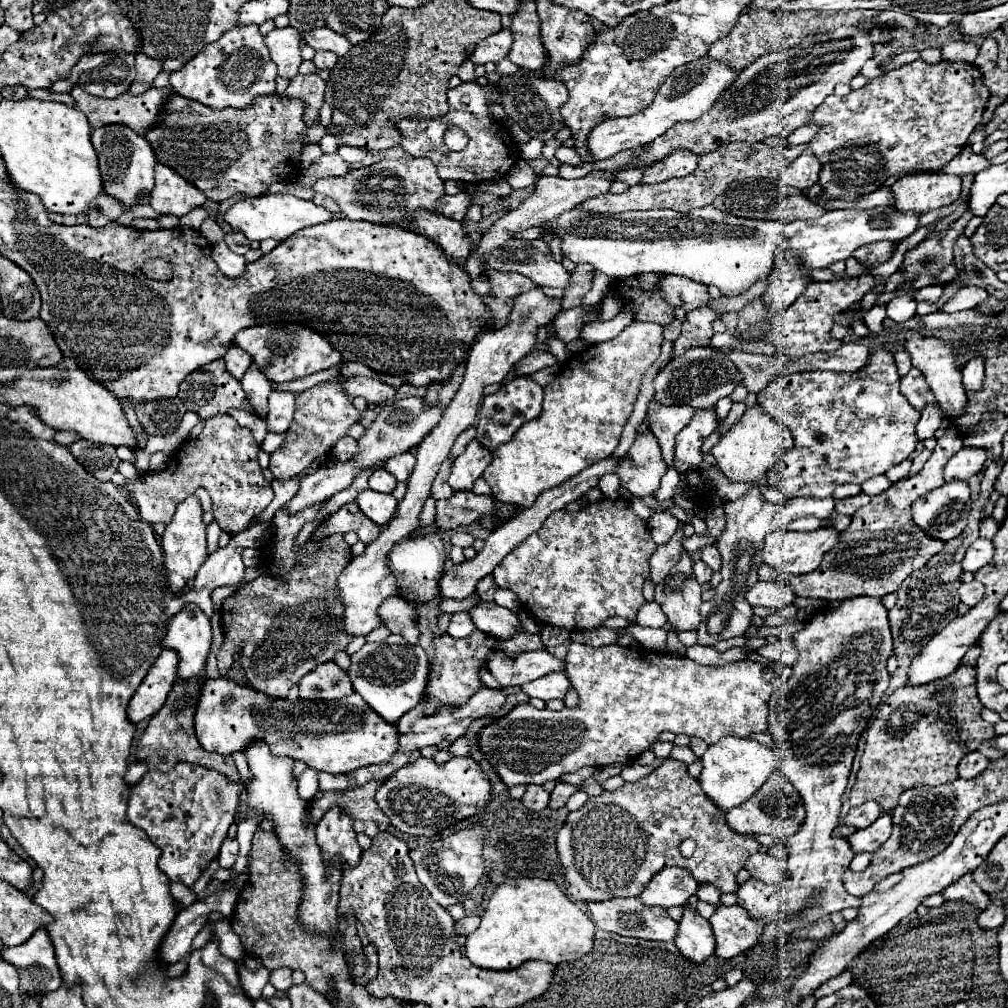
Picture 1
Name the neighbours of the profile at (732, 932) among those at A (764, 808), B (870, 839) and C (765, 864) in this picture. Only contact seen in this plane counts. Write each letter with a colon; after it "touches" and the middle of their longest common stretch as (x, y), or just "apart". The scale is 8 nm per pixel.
A: apart
B: apart
C: apart

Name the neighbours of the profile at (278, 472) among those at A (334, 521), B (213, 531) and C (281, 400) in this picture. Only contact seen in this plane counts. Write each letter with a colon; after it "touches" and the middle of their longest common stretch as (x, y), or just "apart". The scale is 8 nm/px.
A: apart
B: apart
C: touches (293, 413)

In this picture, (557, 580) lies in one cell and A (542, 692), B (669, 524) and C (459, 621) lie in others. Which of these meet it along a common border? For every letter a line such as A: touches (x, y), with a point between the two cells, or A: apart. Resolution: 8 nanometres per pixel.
A: apart
B: touches (651, 534)
C: apart

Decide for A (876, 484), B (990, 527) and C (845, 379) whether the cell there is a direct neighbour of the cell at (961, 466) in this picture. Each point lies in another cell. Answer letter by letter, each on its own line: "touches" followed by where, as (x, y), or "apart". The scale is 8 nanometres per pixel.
A: apart
B: apart
C: apart

